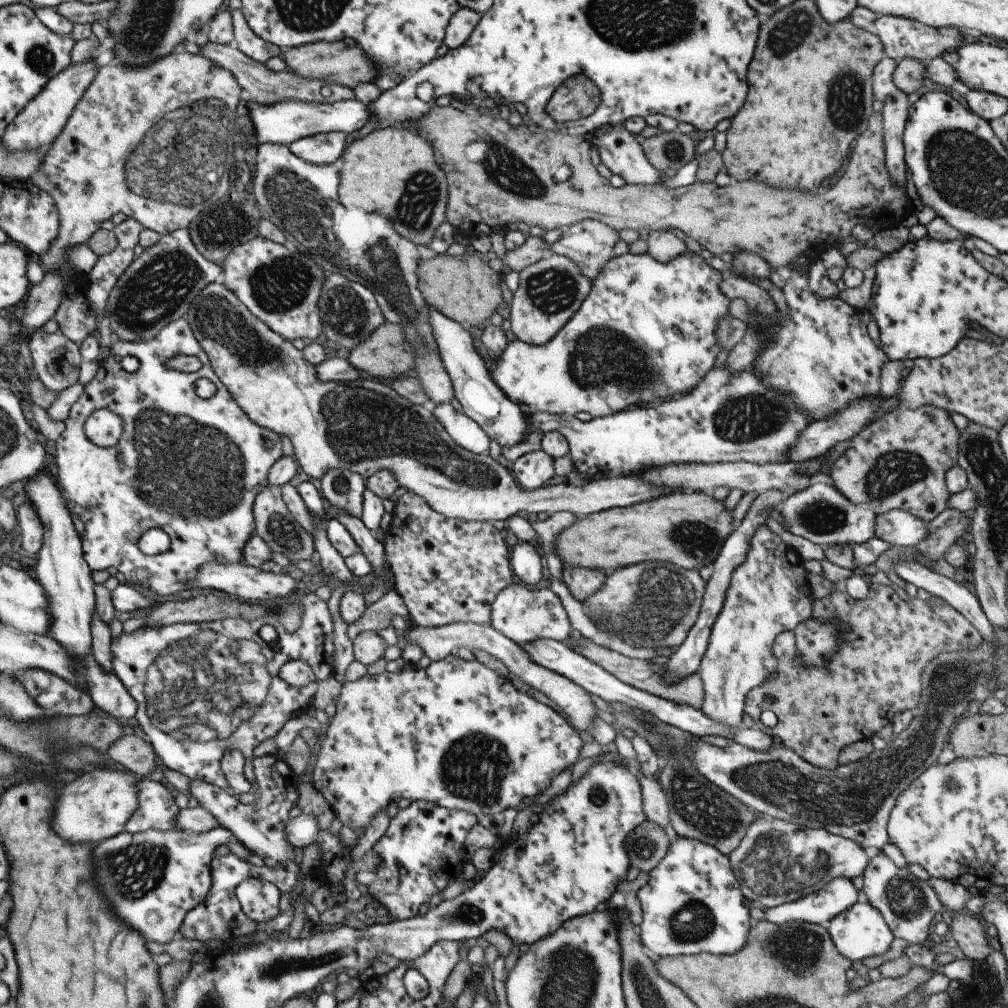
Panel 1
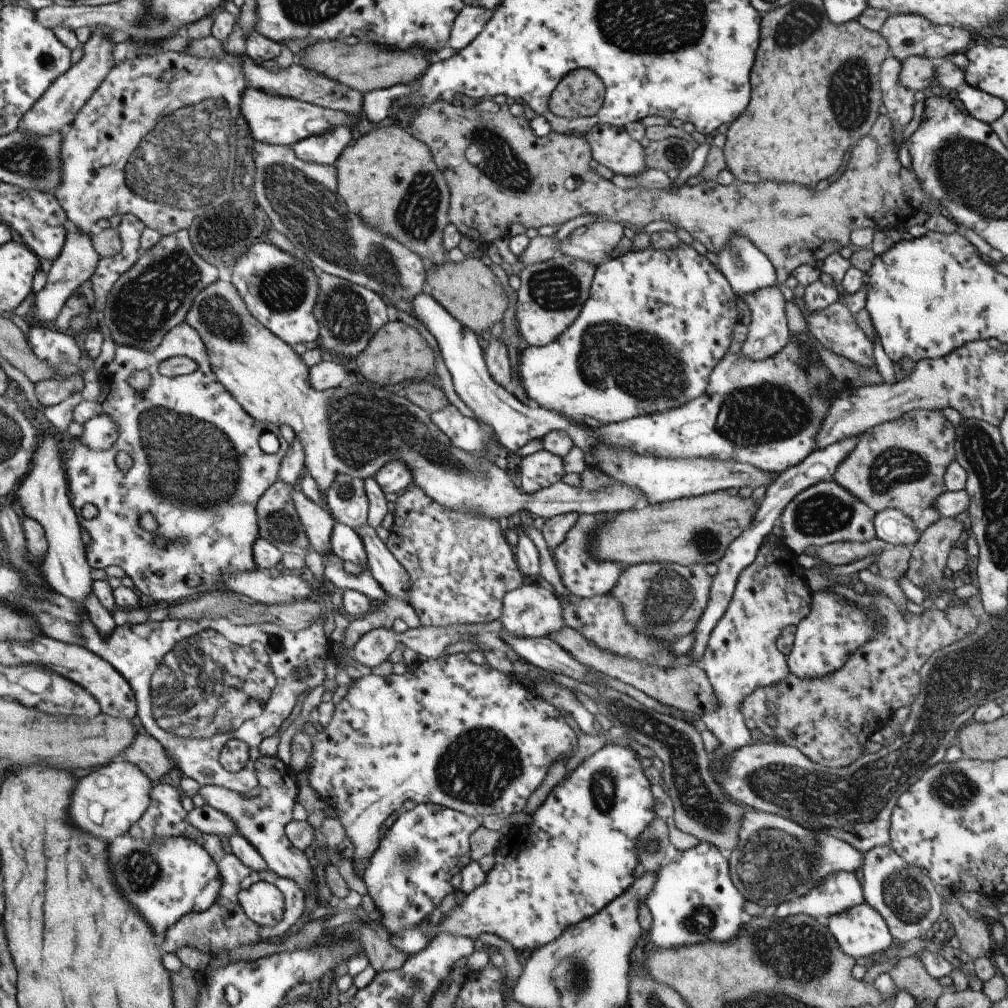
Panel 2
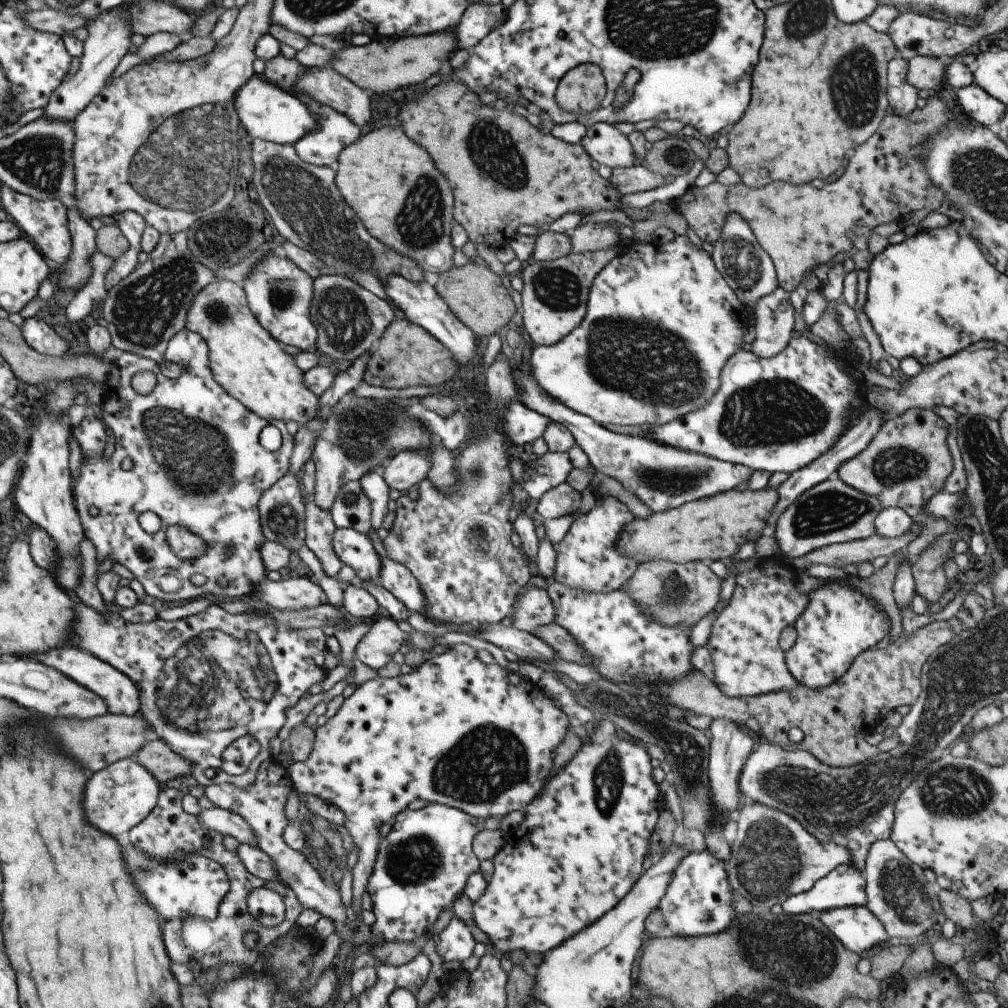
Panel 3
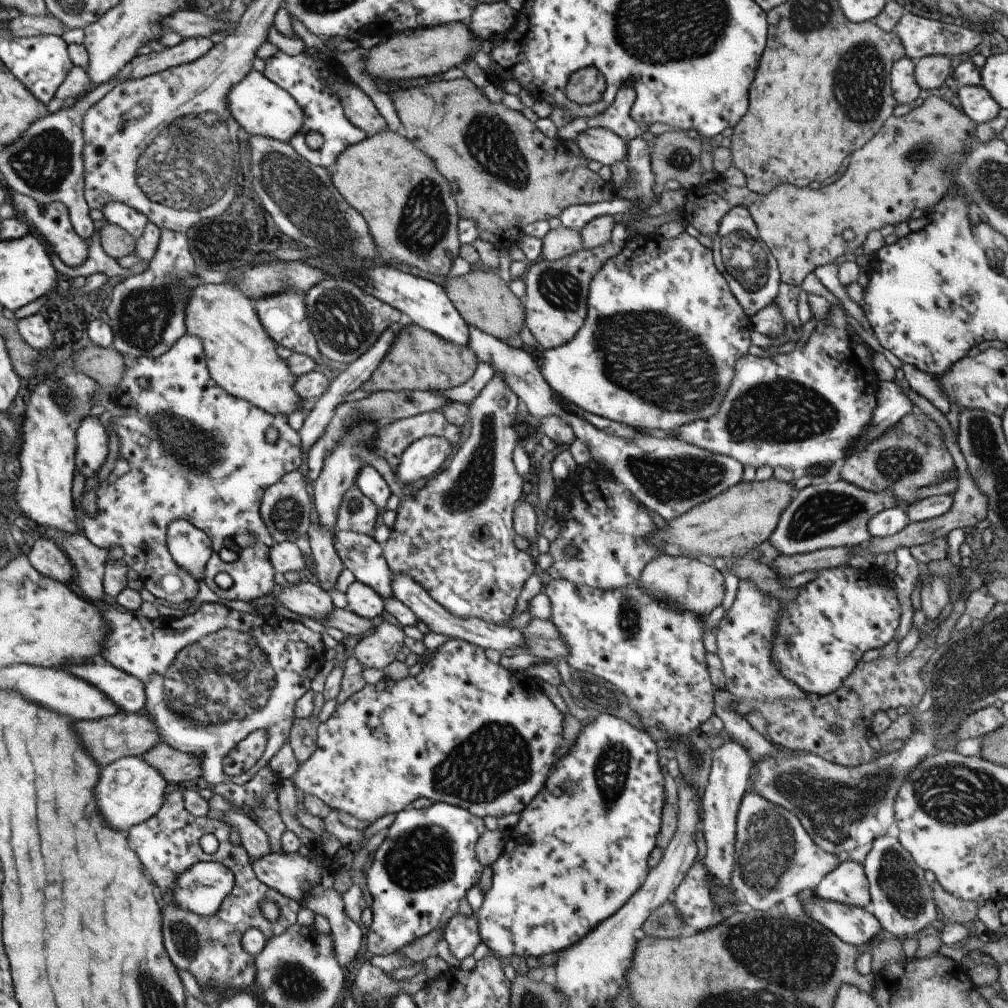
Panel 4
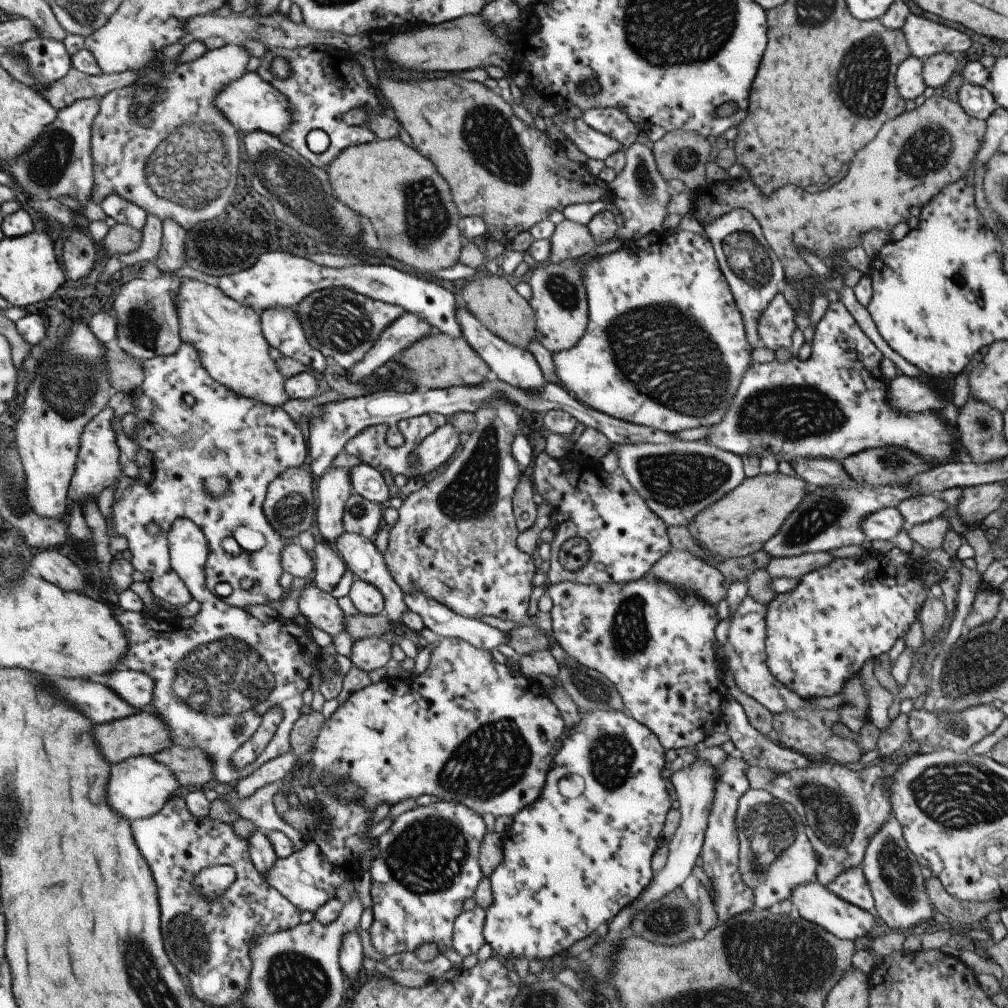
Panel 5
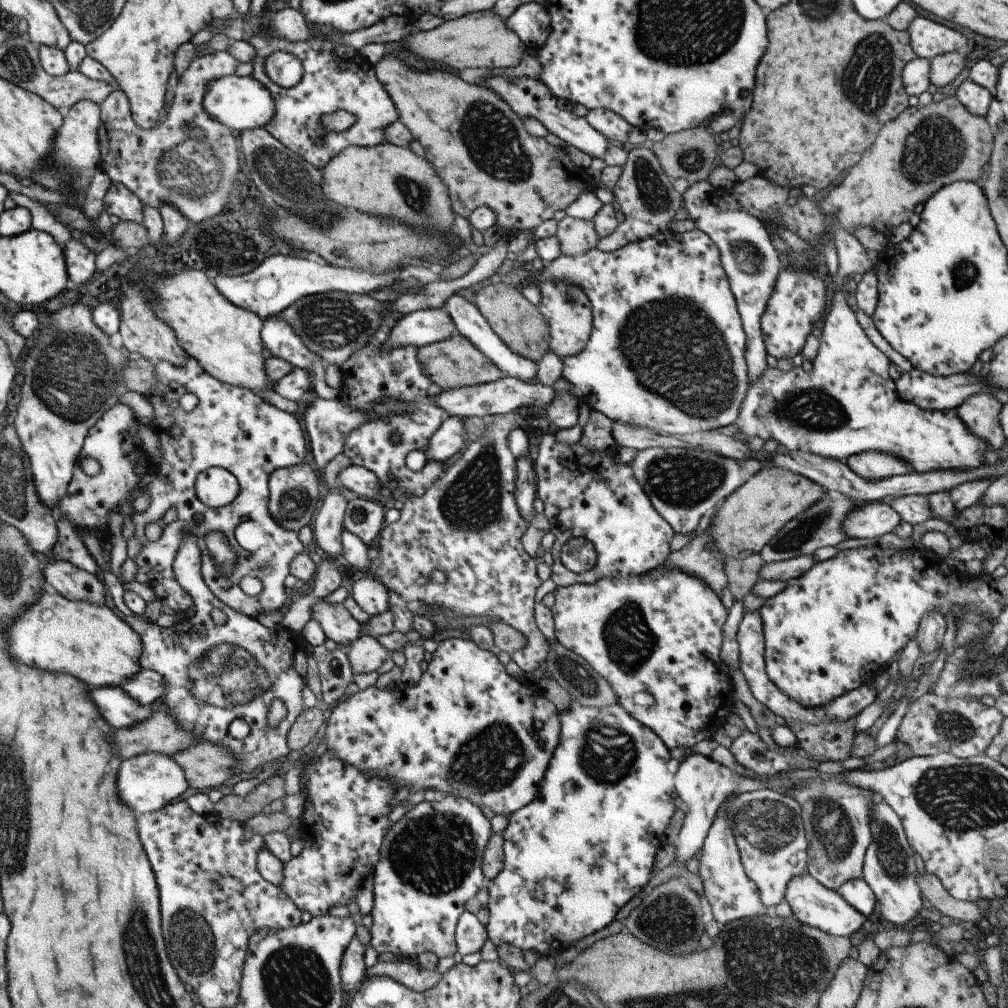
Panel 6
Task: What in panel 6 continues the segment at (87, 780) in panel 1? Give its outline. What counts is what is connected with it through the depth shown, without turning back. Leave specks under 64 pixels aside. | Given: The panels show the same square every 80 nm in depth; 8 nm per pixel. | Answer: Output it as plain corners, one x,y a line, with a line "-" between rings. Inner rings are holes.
143,753
123,759
115,780
121,802
131,808
135,818
163,808
189,787
183,769
169,755
159,753

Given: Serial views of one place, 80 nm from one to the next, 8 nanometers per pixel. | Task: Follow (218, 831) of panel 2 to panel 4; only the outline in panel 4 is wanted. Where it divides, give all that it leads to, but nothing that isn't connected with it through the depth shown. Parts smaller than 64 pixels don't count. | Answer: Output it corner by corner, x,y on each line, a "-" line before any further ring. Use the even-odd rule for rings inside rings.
223,811
225,821
230,828
236,828
239,844
246,850
251,861
259,860
272,852
270,842
264,830
253,820
245,815
233,811

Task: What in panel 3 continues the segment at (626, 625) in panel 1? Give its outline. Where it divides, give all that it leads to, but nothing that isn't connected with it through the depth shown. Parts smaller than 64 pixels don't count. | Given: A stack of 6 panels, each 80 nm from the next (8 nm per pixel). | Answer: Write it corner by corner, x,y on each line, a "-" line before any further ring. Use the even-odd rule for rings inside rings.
651,560
637,564
631,578
624,585
623,592
639,606
639,610
649,612
644,614
649,620
668,626
685,624
693,627
715,608
719,600
719,586
719,578
702,562

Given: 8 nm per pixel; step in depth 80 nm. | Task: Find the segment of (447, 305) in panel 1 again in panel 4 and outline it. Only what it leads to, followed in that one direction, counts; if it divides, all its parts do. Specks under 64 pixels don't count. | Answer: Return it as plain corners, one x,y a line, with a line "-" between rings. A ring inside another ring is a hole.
491,269
484,271
473,270
469,273
452,277
450,274
440,279
448,299
453,303
461,318
467,326
476,326
479,330
493,336
493,338
505,341
509,336
517,335
524,325
524,308
519,298
511,293
511,290
496,272

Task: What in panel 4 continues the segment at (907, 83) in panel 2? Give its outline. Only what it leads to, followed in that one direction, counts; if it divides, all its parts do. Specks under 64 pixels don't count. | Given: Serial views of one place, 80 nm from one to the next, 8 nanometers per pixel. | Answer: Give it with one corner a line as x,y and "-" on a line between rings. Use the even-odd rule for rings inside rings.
927,55
914,60
913,78
920,89
936,90
952,73
948,56

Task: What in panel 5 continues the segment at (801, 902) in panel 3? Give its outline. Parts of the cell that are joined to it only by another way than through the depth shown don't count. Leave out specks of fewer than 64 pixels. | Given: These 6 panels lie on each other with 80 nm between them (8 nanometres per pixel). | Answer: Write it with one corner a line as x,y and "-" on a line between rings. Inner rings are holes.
860,866
848,868
824,887
845,902
873,913
874,900

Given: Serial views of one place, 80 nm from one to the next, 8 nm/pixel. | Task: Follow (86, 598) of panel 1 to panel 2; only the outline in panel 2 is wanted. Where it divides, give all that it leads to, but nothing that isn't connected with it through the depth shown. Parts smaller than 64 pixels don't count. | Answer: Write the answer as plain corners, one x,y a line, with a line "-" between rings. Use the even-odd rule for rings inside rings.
44,434
34,450
30,473
20,482
13,500
21,505
24,516
35,520
45,532
48,550
39,567
39,574
47,588
69,601
82,601
91,593
89,564
86,562
85,547
81,541
81,525
76,512
67,500
68,482
66,472
61,470
59,446
51,434

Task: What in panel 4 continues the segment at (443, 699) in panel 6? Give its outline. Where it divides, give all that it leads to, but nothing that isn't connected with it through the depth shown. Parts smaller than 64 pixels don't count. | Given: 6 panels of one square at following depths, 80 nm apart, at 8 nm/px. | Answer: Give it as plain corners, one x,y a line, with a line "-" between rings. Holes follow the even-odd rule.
447,639
434,651
433,656
427,660
421,671
415,676
407,676
395,681
382,678
376,684
365,684
360,690
351,694
343,703
336,704
335,710
325,722
319,723
316,730
316,749
304,763
298,764
295,772
289,778
293,786
300,791
317,796
323,804
336,811
351,814
359,820
367,820
369,824
389,812
399,812
411,804
416,798
429,798
433,802
442,802
460,806
471,814
501,817
519,814
524,806
542,789
549,770
559,757
563,731
563,714
556,708
547,696
543,694
534,677
528,677
522,671
508,671
499,663
489,661
483,649
473,646
461,639

